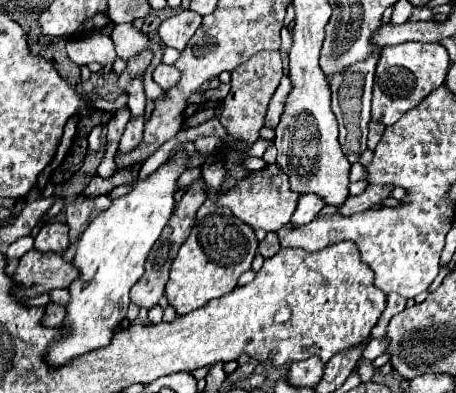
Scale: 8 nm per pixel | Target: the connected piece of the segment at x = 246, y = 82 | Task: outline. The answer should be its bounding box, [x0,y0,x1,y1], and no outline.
[220,51,282,143]

